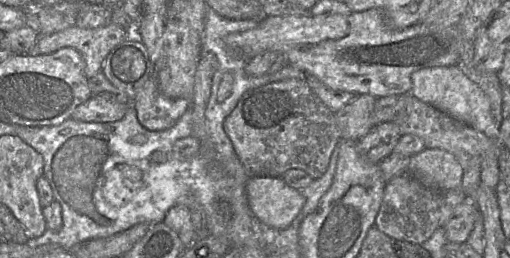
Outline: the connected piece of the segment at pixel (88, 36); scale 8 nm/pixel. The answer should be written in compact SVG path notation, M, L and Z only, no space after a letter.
M114 22L93 29L74 25L57 33L40 36L35 53L51 54L62 48L73 48L84 59L84 73L89 79L101 70L107 55L126 37L127 31Z

